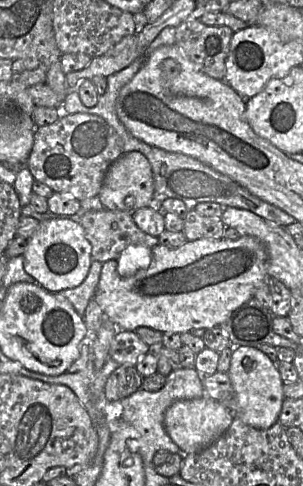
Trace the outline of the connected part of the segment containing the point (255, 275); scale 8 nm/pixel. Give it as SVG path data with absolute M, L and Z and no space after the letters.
M246 234L236 240L202 238L176 247L157 244L146 268L126 270L123 262L102 263L95 300L112 322L127 331L144 326L180 334L219 326L269 277L266 246Z

